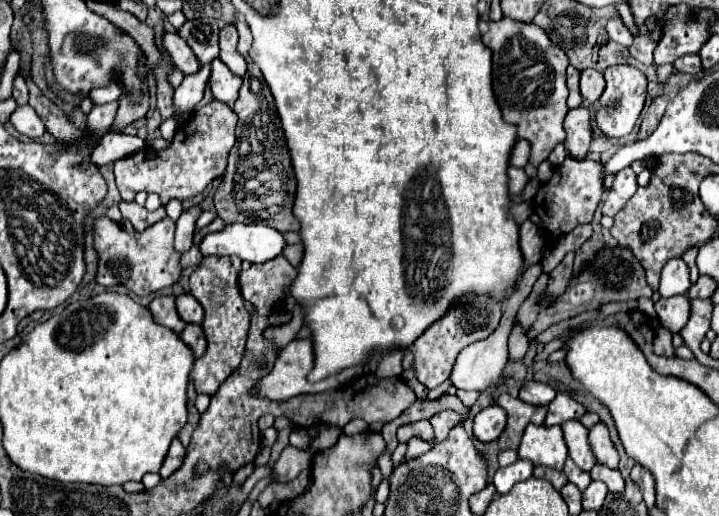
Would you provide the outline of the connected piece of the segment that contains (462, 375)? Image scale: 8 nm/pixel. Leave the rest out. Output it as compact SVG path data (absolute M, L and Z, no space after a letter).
M541 264L529 266L529 270L525 270L521 282L517 284L519 290L515 290L513 296L505 302L505 312L503 312L503 318L501 318L499 326L495 328L495 332L493 332L489 338L485 338L485 340L481 340L481 342L475 342L475 344L471 344L471 346L467 346L467 348L463 348L463 350L459 352L459 356L457 356L457 360L455 360L455 366L453 366L451 374L449 374L451 386L455 386L457 390L483 392L483 390L487 390L489 386L493 386L493 384L499 382L501 372L503 372L503 366L507 364L507 358L509 358L509 356L507 356L507 338L509 338L509 332L511 332L511 328L513 328L517 310L519 310L521 302L529 296L529 292L531 292L531 288L533 288L533 284L535 284L535 280L537 280L539 274L541 274Z

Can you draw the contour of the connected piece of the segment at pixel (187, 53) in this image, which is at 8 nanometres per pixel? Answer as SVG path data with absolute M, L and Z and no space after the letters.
M171 32L171 34L163 34L163 40L161 40L161 48L163 52L167 52L171 64L181 70L185 76L189 74L195 74L199 70L199 62L195 60L195 54L191 52L191 48L187 48L187 42L181 40L181 36L177 32Z

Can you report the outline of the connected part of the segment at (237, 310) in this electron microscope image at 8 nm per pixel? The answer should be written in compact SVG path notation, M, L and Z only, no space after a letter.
M227 256L203 258L201 266L191 274L189 284L191 284L191 294L195 296L195 300L199 300L199 304L205 310L201 328L207 338L207 350L199 360L195 360L195 366L191 370L191 384L195 386L197 394L213 396L223 384L223 380L239 366L251 320L237 286L237 270L233 268Z

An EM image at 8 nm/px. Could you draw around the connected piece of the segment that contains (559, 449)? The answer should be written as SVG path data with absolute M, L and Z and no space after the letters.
M529 424L521 438L519 458L531 460L535 466L549 466L555 470L563 470L563 462L567 460L567 446L563 440L561 426L535 426Z

